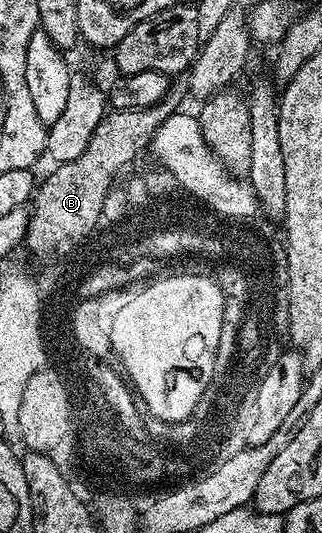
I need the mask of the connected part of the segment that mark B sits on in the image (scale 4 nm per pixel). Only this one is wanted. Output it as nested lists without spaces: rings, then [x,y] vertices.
[[[187,76],[174,77],[168,92],[149,108],[135,111],[112,109],[100,120],[83,154],[72,162],[56,165],[53,172],[38,183],[31,201],[26,240],[39,252],[65,252],[71,248],[95,222],[99,204],[104,194],[114,185],[115,176],[143,152],[152,141],[158,126],[180,111],[185,98],[190,95],[190,80]]]

